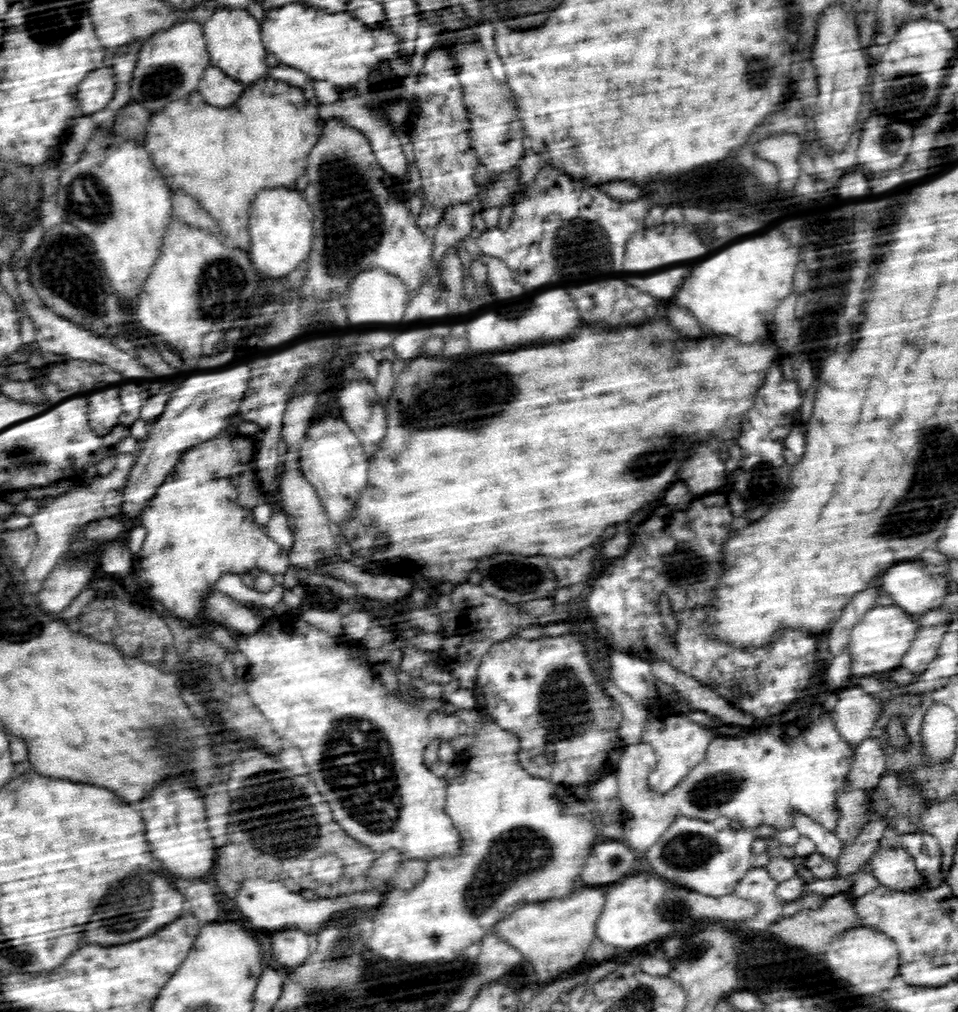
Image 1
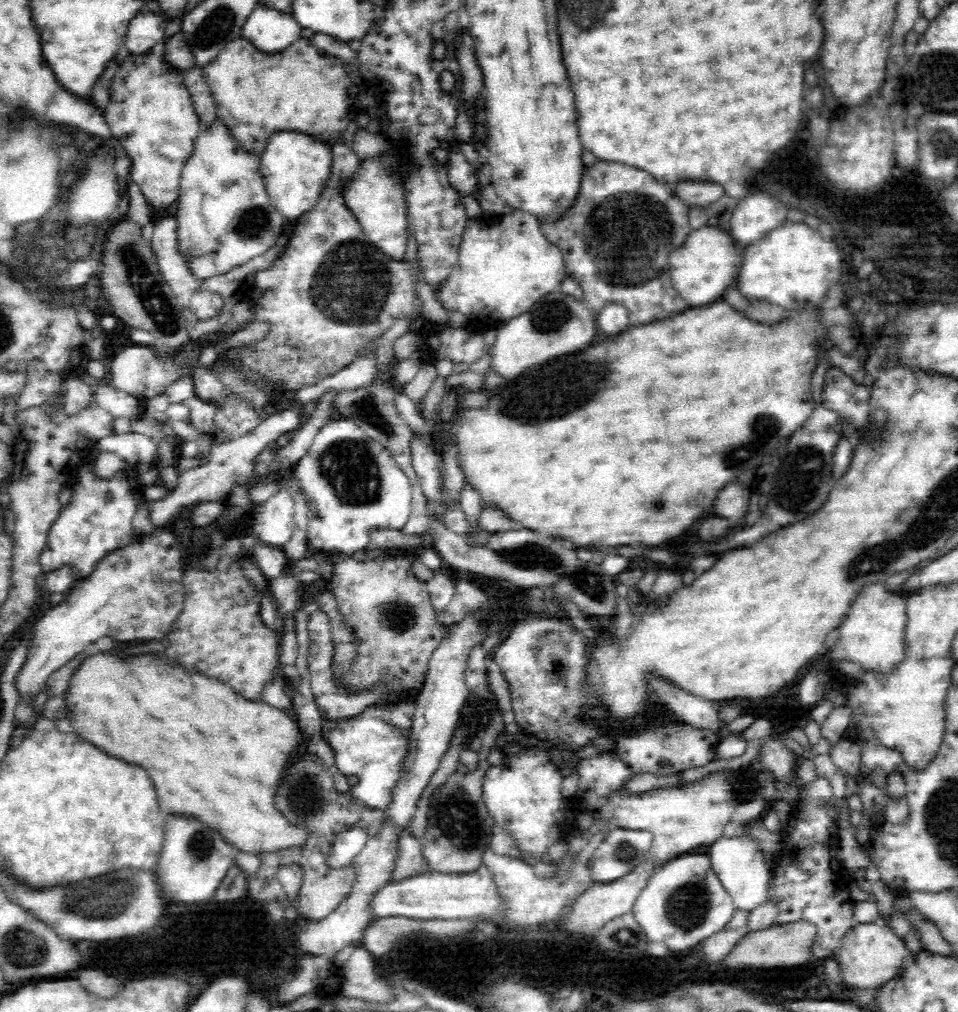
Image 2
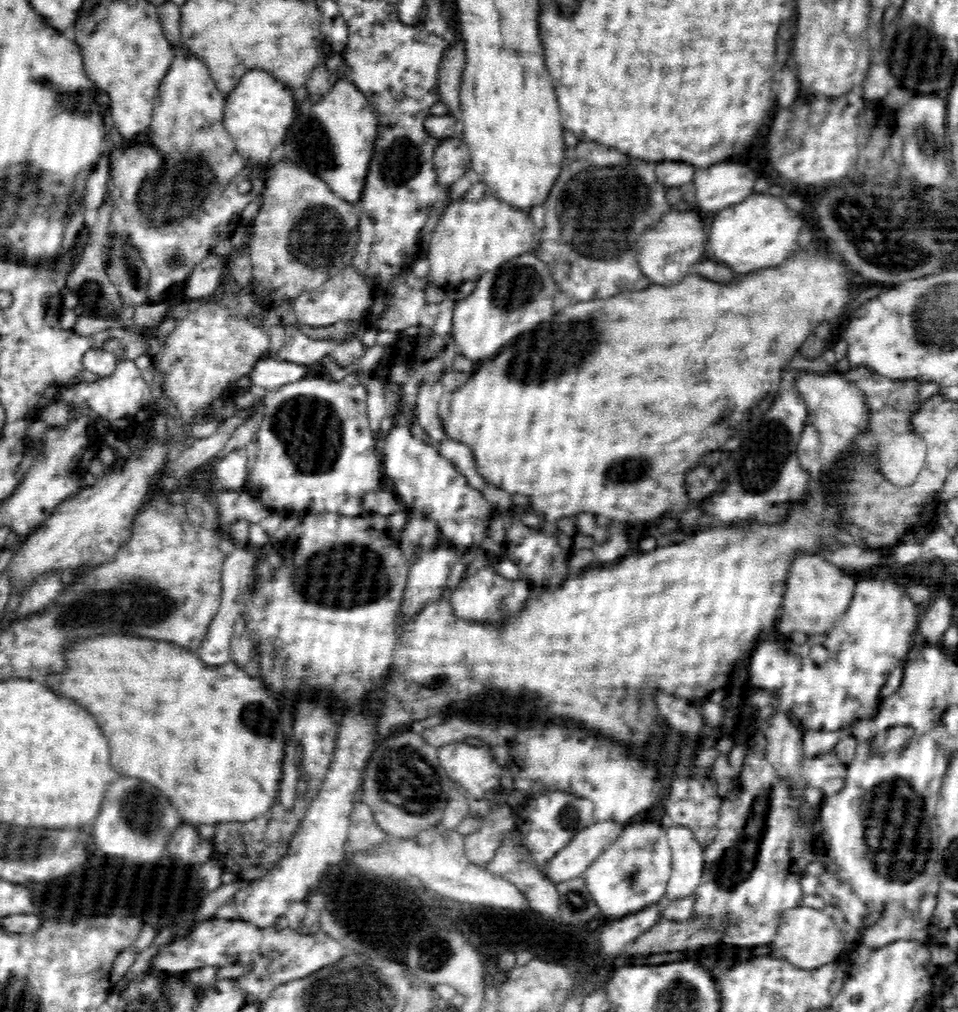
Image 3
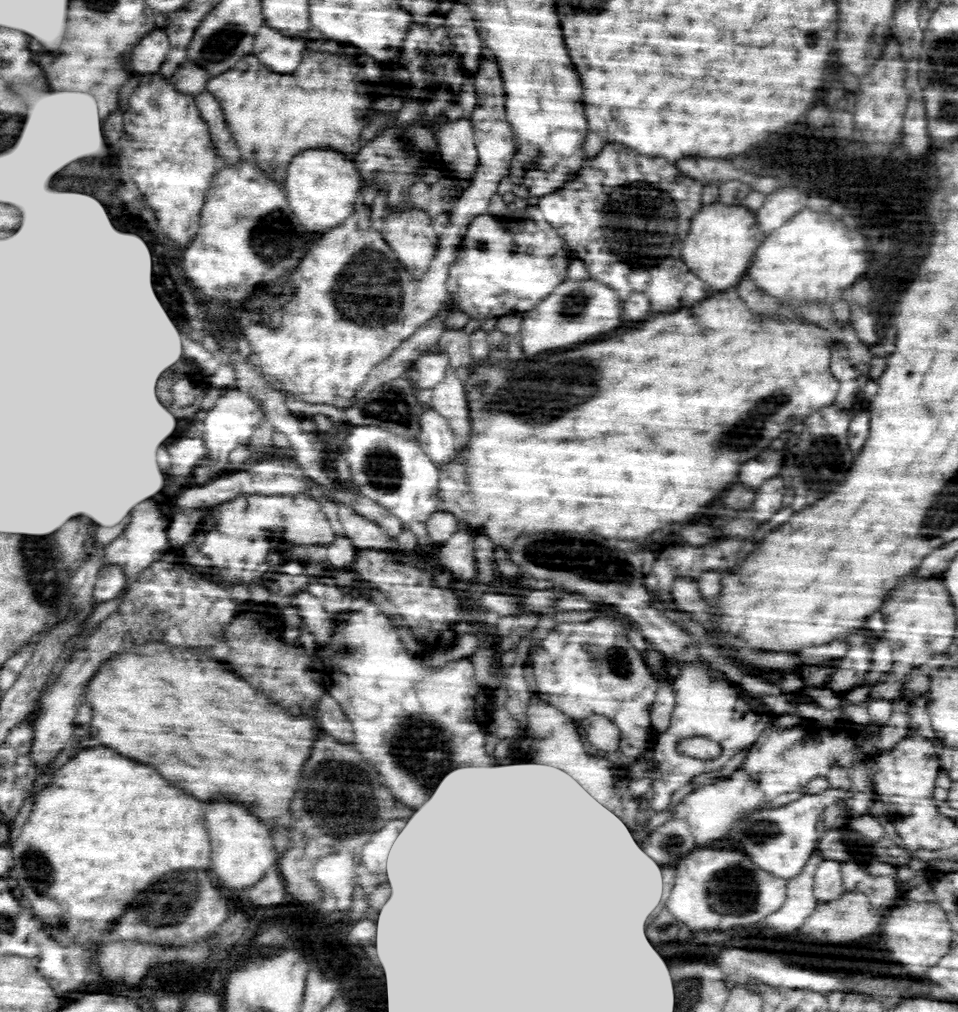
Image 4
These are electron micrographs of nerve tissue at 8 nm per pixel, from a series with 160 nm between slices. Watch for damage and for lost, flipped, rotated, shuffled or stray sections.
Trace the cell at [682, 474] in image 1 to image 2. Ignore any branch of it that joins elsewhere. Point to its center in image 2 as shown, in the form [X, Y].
[732, 505]

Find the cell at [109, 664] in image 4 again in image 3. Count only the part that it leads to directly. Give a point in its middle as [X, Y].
[211, 739]

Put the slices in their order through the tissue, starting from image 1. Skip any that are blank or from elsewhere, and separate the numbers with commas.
1, 4, 2, 3

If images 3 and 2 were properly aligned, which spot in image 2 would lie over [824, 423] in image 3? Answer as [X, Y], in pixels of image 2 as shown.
[863, 441]

